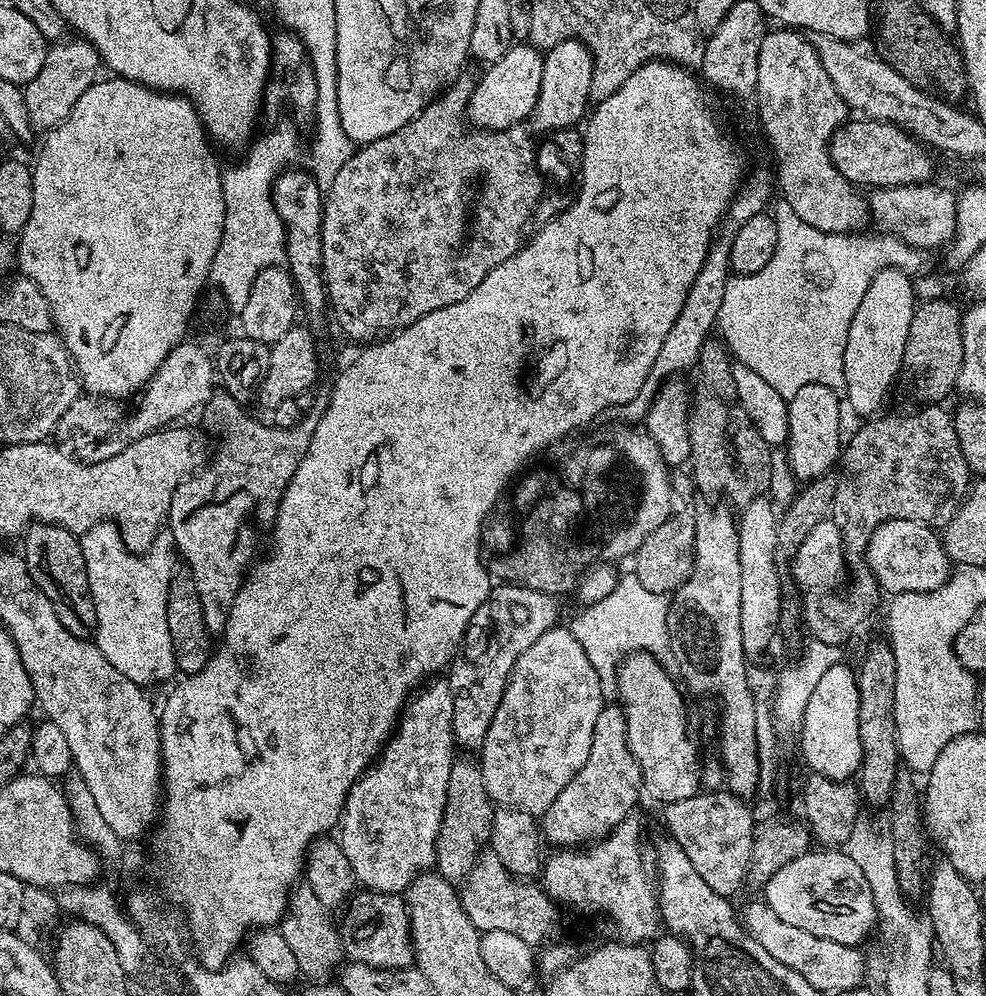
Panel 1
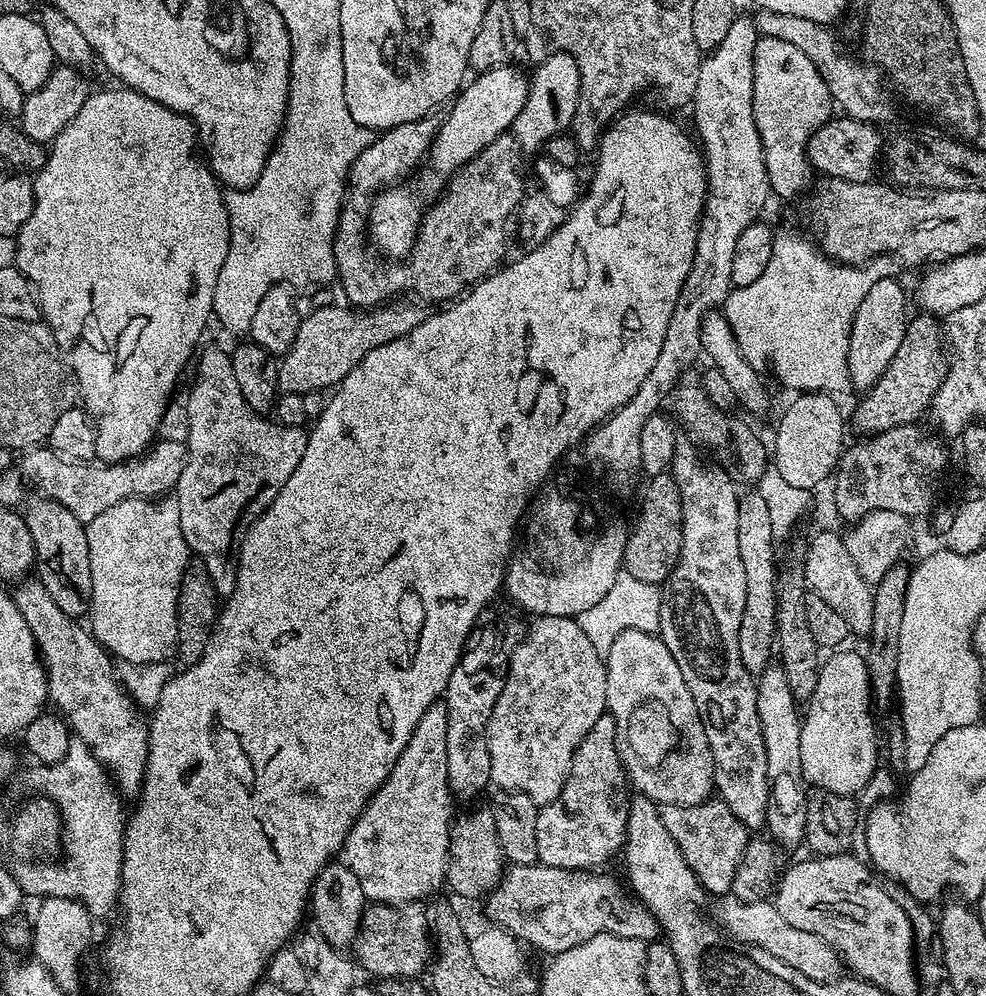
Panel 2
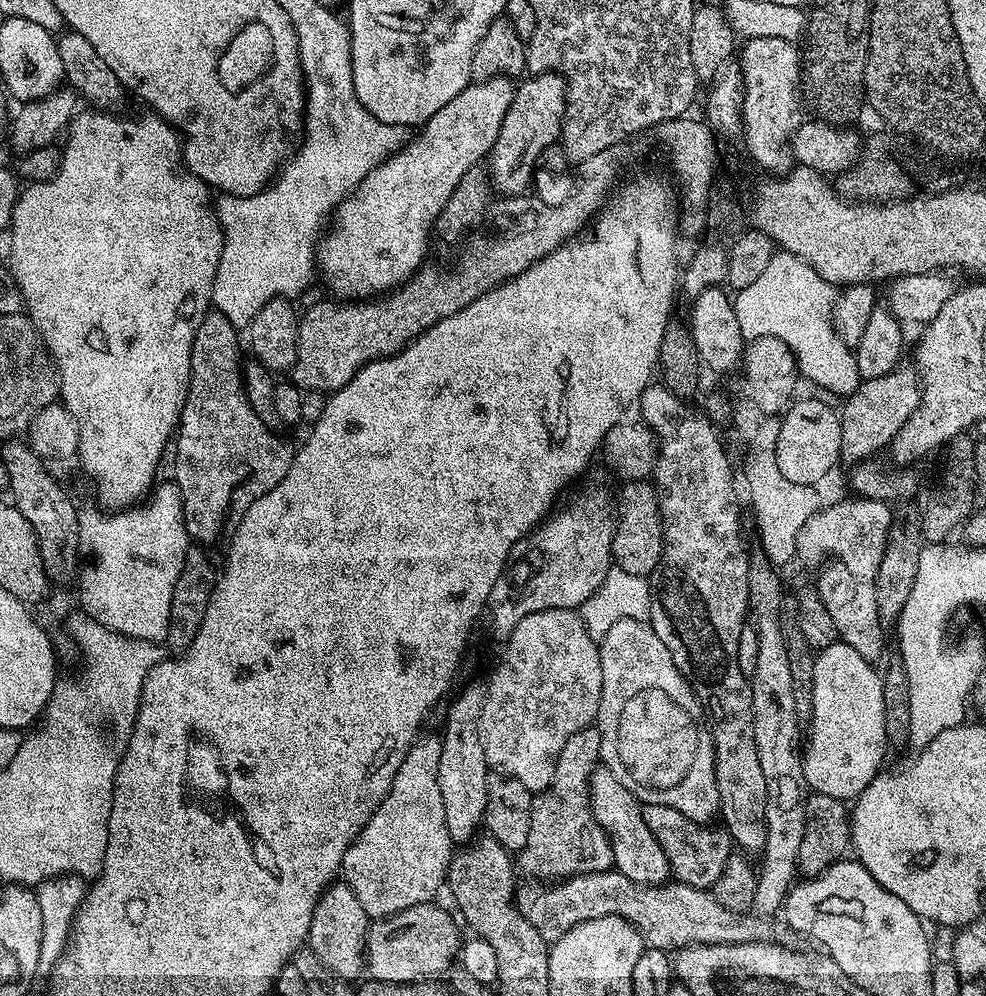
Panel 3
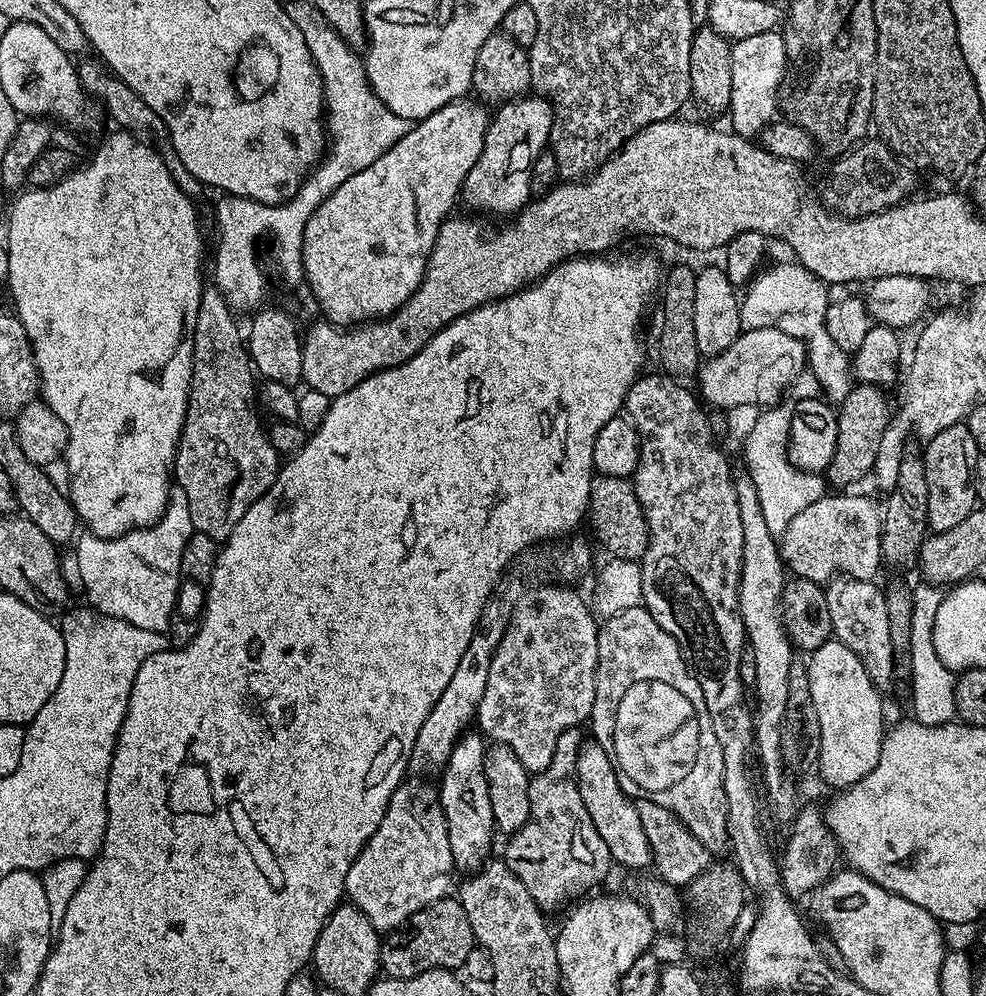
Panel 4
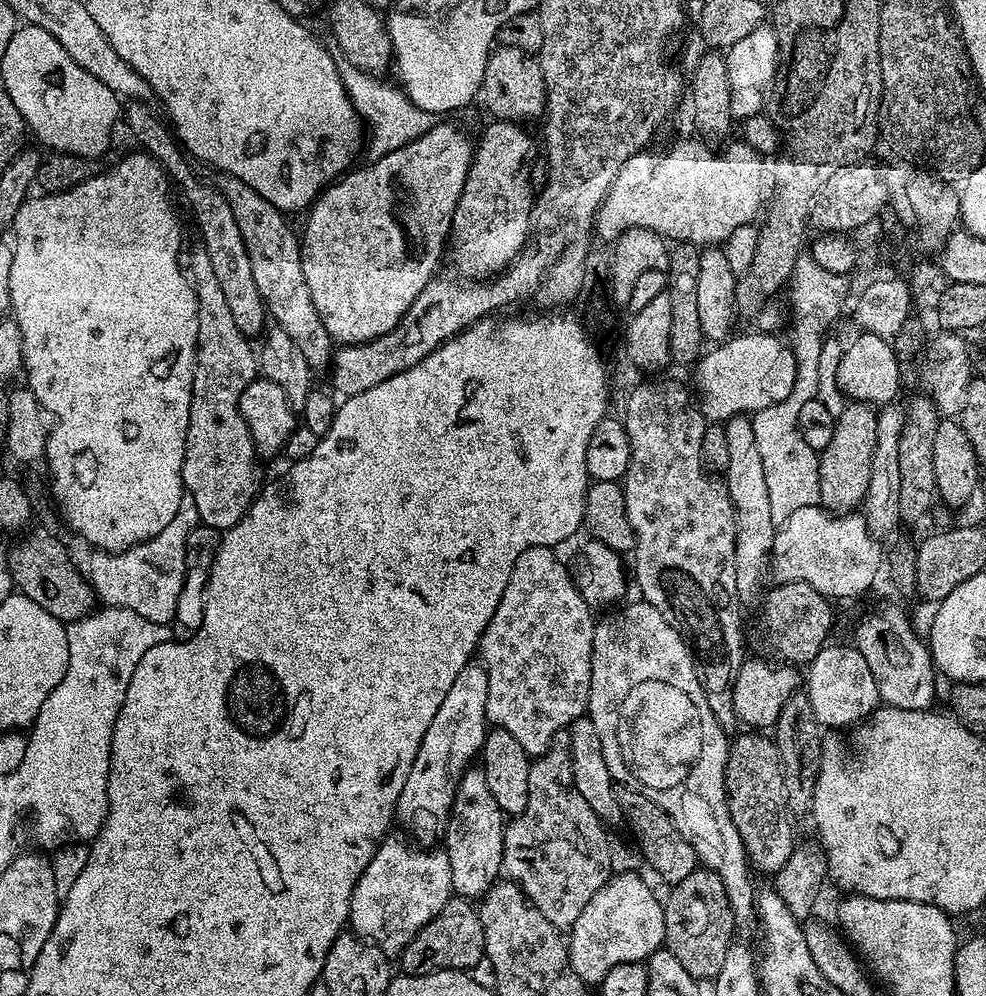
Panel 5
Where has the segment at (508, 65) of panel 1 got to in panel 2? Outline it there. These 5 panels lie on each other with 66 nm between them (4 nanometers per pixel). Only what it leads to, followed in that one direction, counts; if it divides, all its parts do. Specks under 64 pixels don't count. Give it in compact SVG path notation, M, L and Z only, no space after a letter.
M505 66L481 72L473 75L461 87L447 109L448 117L439 121L436 137L428 148L426 168L428 164L429 172L419 173L420 184L426 191L439 193L445 187L446 178L451 177L452 173L472 160L486 146L490 146L490 142L494 142L511 129L514 118L518 118L519 111L526 104L530 79L527 71L523 72L516 67Z

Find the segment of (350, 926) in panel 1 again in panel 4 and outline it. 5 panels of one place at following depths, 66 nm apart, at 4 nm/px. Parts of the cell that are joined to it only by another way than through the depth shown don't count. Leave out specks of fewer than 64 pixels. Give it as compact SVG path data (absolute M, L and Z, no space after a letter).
M459 899L436 900L428 908L418 910L403 928L397 928L383 937L380 946L380 966L385 977L393 980L414 978L431 968L463 969L470 950L477 947L470 918L462 910Z

